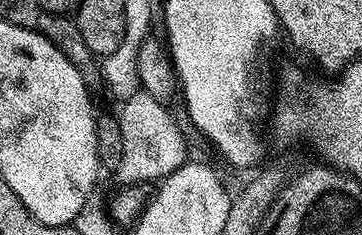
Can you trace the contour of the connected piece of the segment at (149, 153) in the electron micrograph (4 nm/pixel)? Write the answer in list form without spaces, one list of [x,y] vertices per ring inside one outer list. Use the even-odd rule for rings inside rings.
[[[138,89],[120,105],[117,118],[123,138],[123,158],[115,170],[118,182],[143,185],[145,181],[162,181],[188,160],[185,139],[164,102]]]

